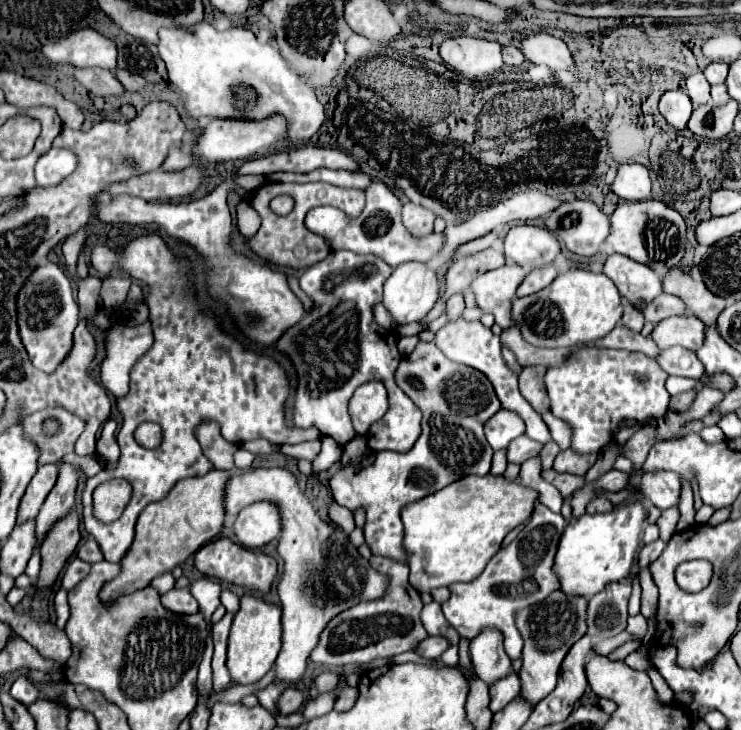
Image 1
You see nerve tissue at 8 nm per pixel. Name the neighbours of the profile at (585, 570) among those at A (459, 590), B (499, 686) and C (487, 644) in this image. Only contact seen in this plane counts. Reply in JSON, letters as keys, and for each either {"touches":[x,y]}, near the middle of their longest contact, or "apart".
{"A":{"touches":[555,556]},"B":"apart","C":"apart"}

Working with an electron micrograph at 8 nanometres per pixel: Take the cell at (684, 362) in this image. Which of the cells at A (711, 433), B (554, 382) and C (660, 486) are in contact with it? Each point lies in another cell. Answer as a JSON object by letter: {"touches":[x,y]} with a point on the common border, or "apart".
{"A":"apart","B":{"touches":[661,368]},"C":"apart"}

